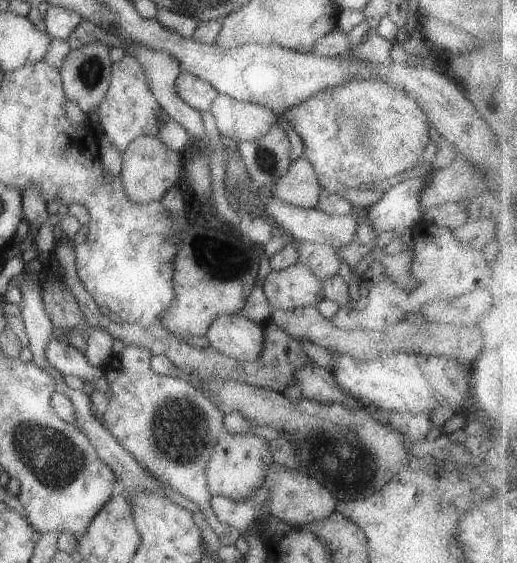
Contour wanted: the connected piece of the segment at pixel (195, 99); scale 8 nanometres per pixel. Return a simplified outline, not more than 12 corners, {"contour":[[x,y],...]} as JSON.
{"contour":[[179,70],[179,98],[196,111],[208,110],[218,95],[207,82]]}

